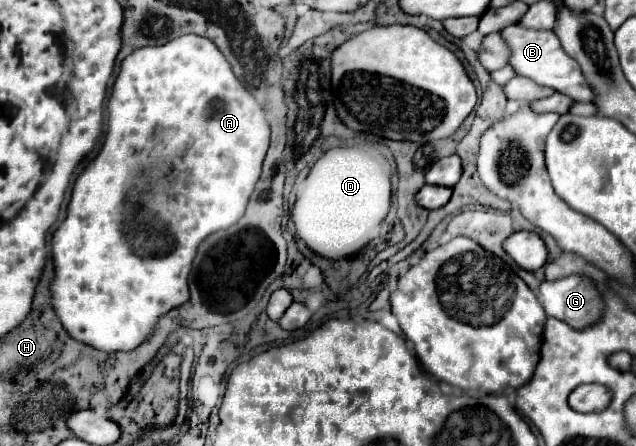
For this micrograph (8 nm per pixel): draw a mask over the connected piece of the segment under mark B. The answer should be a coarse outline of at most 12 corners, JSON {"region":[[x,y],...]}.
{"region":[[514,24],[502,36],[516,74],[576,102],[596,92],[554,32]]}

